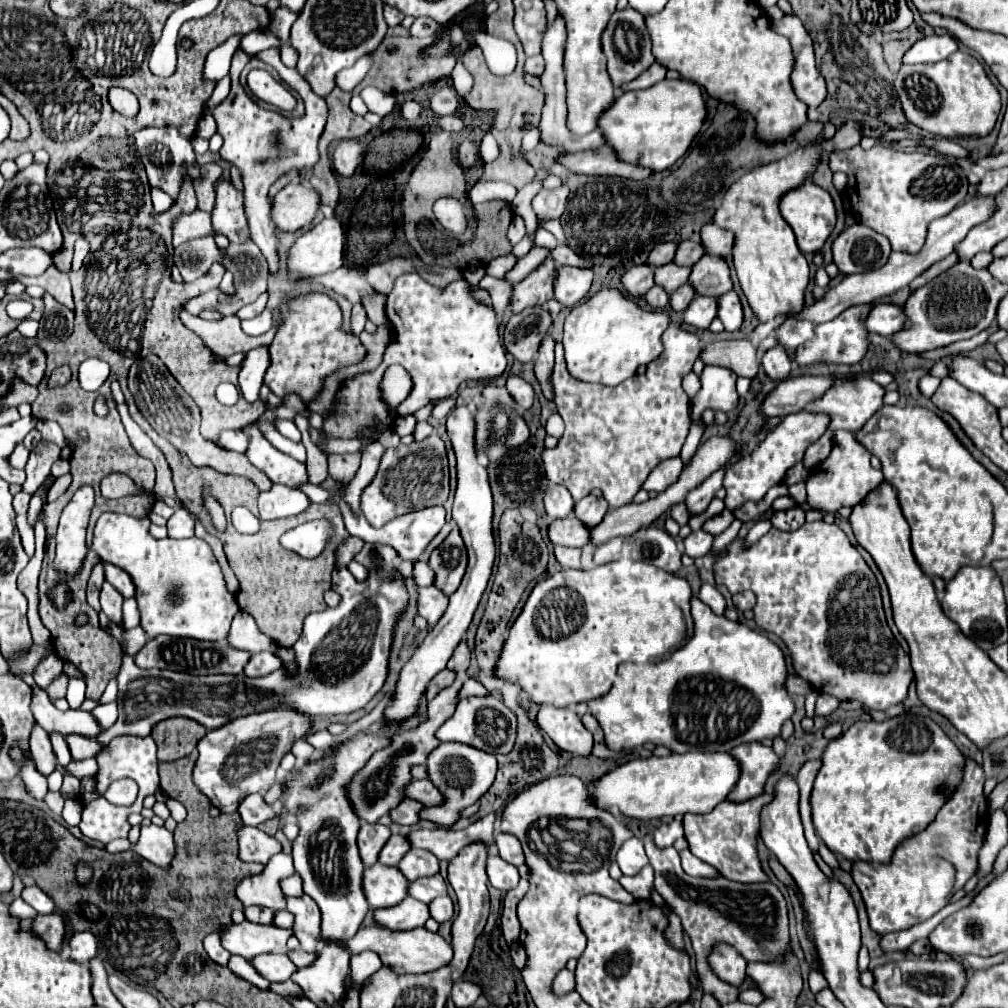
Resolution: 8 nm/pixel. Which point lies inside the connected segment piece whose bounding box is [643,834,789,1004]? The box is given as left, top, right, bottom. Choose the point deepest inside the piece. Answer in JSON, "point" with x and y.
{"point":[752,917]}

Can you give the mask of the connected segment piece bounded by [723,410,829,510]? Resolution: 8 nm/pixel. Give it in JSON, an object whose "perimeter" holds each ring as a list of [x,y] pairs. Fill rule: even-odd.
{"perimeter":[[[801,410],[797,414],[785,416],[781,420],[781,424],[777,424],[767,434],[767,438],[761,442],[761,446],[753,454],[745,454],[743,460],[739,460],[737,464],[727,468],[725,484],[723,484],[727,490],[725,506],[729,510],[733,510],[747,500],[761,500],[769,488],[783,482],[785,472],[803,460],[803,454],[809,448],[809,444],[819,440],[827,432],[827,428],[829,428],[829,416],[827,414],[813,414],[813,412]]]}

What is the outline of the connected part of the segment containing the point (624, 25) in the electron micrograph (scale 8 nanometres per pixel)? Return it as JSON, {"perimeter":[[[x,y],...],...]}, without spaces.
{"perimeter":[[[629,6],[625,10],[615,10],[607,28],[601,34],[601,50],[607,56],[607,70],[615,88],[619,88],[625,82],[631,82],[641,72],[645,72],[655,62],[651,52],[649,30],[645,26],[645,16]]]}

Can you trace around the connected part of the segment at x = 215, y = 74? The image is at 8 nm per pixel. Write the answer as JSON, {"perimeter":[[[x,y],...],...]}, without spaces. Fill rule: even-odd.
{"perimeter":[[[241,36],[229,38],[227,42],[223,42],[221,46],[217,46],[215,50],[209,52],[207,62],[205,62],[205,76],[209,80],[221,80],[223,76],[229,74],[229,60],[233,58],[237,44],[239,44]]]}

